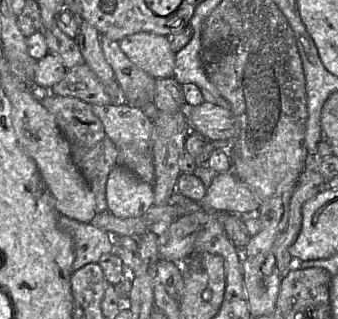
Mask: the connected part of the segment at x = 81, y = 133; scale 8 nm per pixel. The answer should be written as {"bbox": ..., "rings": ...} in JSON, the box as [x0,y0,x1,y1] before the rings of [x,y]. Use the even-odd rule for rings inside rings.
{"bbox":[41,92,117,213],"rings":[[[49,92],[41,101],[53,115],[55,121],[70,145],[74,164],[89,184],[96,199],[96,213],[108,211],[106,182],[110,171],[117,166],[117,146],[105,133],[100,119],[93,113],[91,105],[78,98],[56,96]]]}

